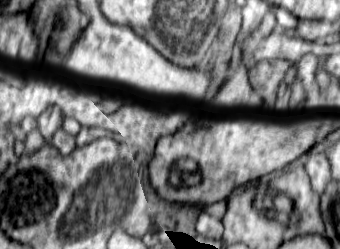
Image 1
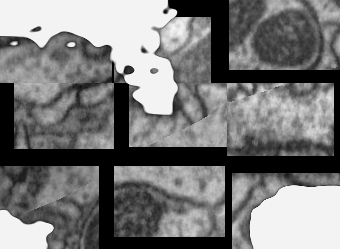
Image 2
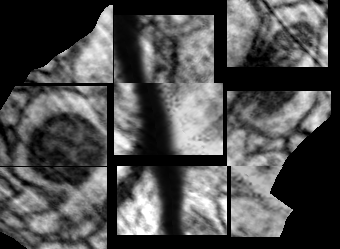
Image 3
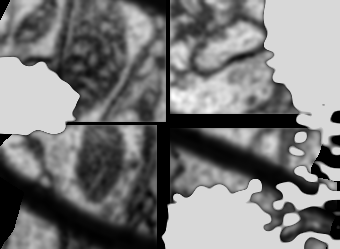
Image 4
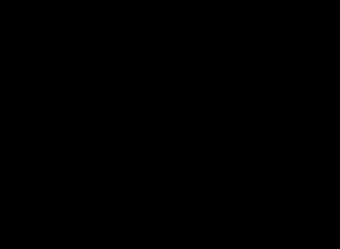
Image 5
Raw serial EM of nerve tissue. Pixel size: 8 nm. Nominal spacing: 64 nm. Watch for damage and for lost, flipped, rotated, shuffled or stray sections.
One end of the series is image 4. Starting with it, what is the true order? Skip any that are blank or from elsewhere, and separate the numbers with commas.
4, 1, 2, 3

